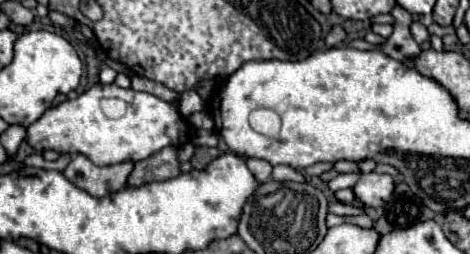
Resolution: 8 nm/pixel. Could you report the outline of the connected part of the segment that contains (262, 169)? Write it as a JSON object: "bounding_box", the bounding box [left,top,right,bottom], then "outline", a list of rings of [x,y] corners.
{"bounding_box":[247,158,273,184],"outline":[[[249,158],[249,160],[247,160],[247,168],[251,170],[251,174],[253,174],[261,184],[271,178],[271,170],[273,170],[273,166],[271,166],[267,160],[257,160],[257,158]]]}

